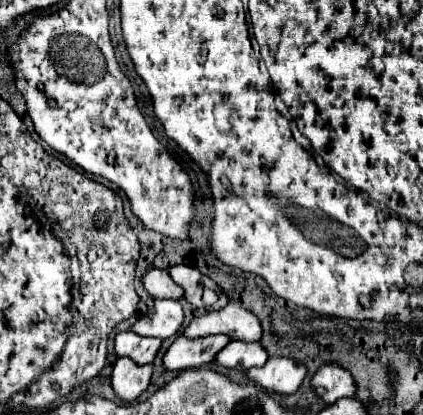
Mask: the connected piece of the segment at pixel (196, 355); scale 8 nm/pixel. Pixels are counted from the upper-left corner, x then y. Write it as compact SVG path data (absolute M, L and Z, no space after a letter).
M212 334L204 338L178 336L164 356L166 370L186 370L210 364L216 354L230 342L226 334Z

